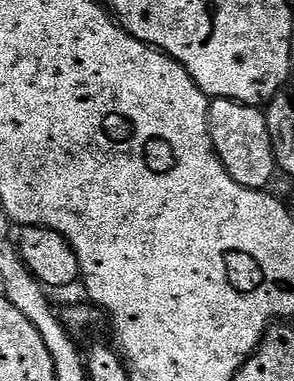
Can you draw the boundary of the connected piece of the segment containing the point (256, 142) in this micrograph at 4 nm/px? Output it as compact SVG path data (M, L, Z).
M212 99L208 108L208 124L216 155L222 161L226 173L230 173L238 185L255 191L265 190L269 186L267 183L278 175L267 114L260 107L236 103L232 99Z

